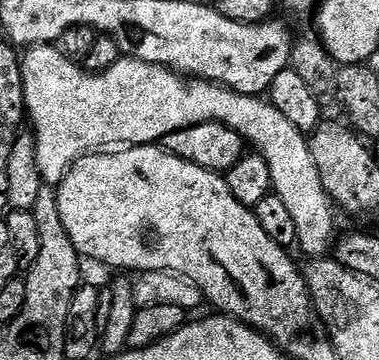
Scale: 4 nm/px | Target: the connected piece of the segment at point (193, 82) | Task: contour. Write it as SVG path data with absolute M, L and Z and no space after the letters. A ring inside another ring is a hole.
M49 43L29 48L21 56L20 66L26 115L28 123L34 126L36 165L43 184L61 183L70 166L83 155L123 145L154 145L168 133L185 127L223 123L268 161L273 194L284 201L288 214L296 219L297 246L302 247L306 257L322 257L331 250L336 239L333 225L305 223L302 218L305 211L315 211L318 215L332 211L330 194L320 181L316 161L312 161L307 136L265 98L236 93L206 79L186 78L177 71L129 57L120 57L106 71L87 71Z

